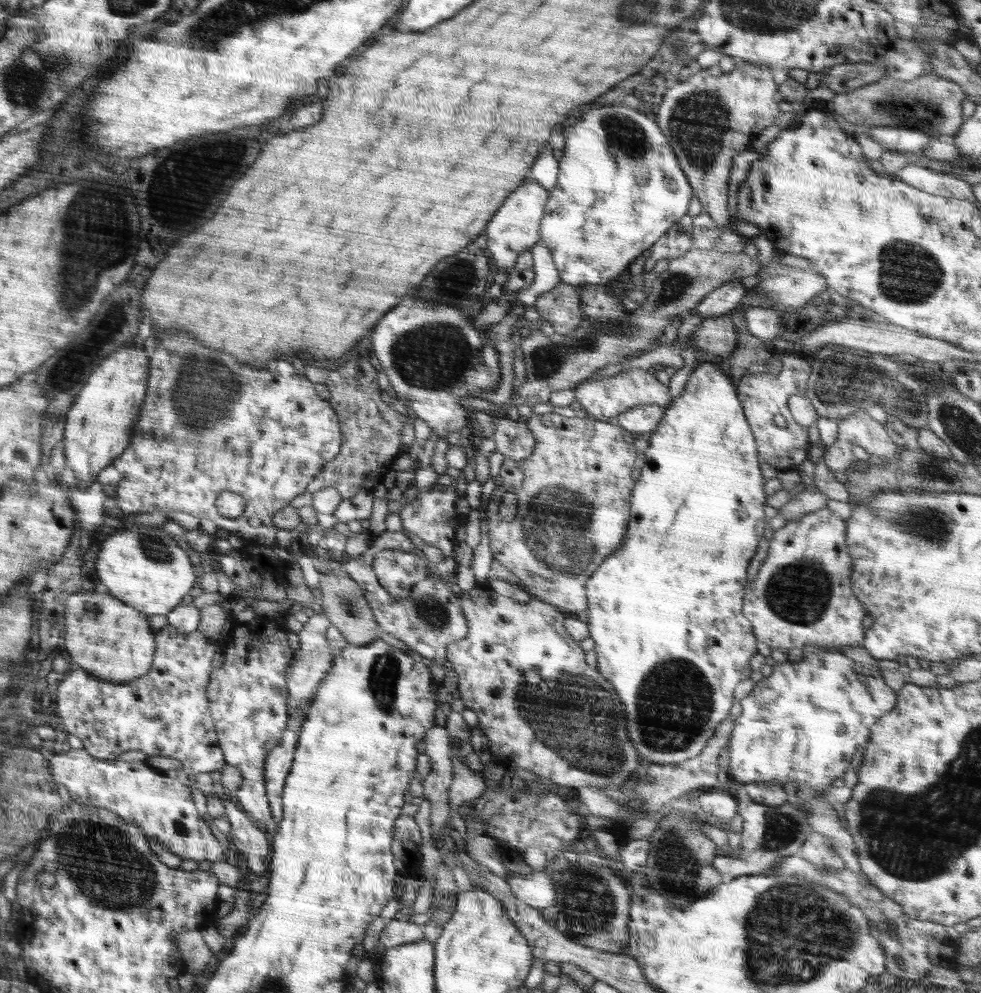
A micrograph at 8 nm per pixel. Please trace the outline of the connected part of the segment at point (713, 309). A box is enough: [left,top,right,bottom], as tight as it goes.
[696,278,748,317]

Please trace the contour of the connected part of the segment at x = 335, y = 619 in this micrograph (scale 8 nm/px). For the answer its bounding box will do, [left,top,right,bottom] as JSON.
[320,563,379,647]

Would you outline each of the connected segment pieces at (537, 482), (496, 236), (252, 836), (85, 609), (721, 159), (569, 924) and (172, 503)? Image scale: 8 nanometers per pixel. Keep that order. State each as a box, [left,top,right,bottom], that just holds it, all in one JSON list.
[[488,412,638,615],[486,182,549,270],[221,800,271,878],[62,590,156,684],[654,61,800,226],[552,858,631,955],[114,336,342,546]]

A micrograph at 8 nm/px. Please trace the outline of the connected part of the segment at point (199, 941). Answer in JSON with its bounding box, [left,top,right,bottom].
[174,930,212,976]

